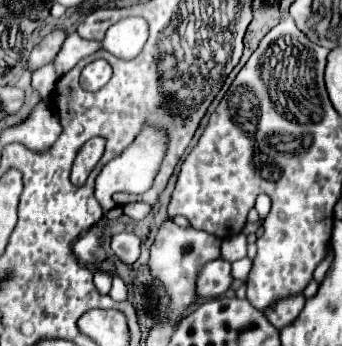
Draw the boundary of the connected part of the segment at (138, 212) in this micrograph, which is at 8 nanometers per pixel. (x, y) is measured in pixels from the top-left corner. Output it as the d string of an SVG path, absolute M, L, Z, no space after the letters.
M130 202L130 204L124 206L124 214L128 214L128 216L134 218L134 220L144 218L148 212L150 212L150 206L144 204L144 202Z

